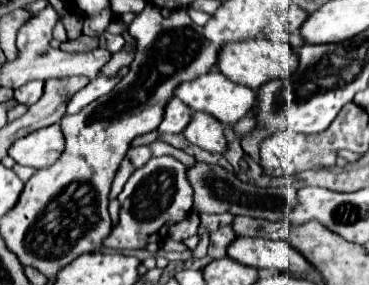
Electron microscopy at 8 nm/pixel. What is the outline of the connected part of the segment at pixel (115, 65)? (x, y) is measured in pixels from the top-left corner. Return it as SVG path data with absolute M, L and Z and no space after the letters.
M125 46L119 54L113 54L113 58L101 68L99 76L115 76L123 66L127 66L129 62L133 62L133 52Z

